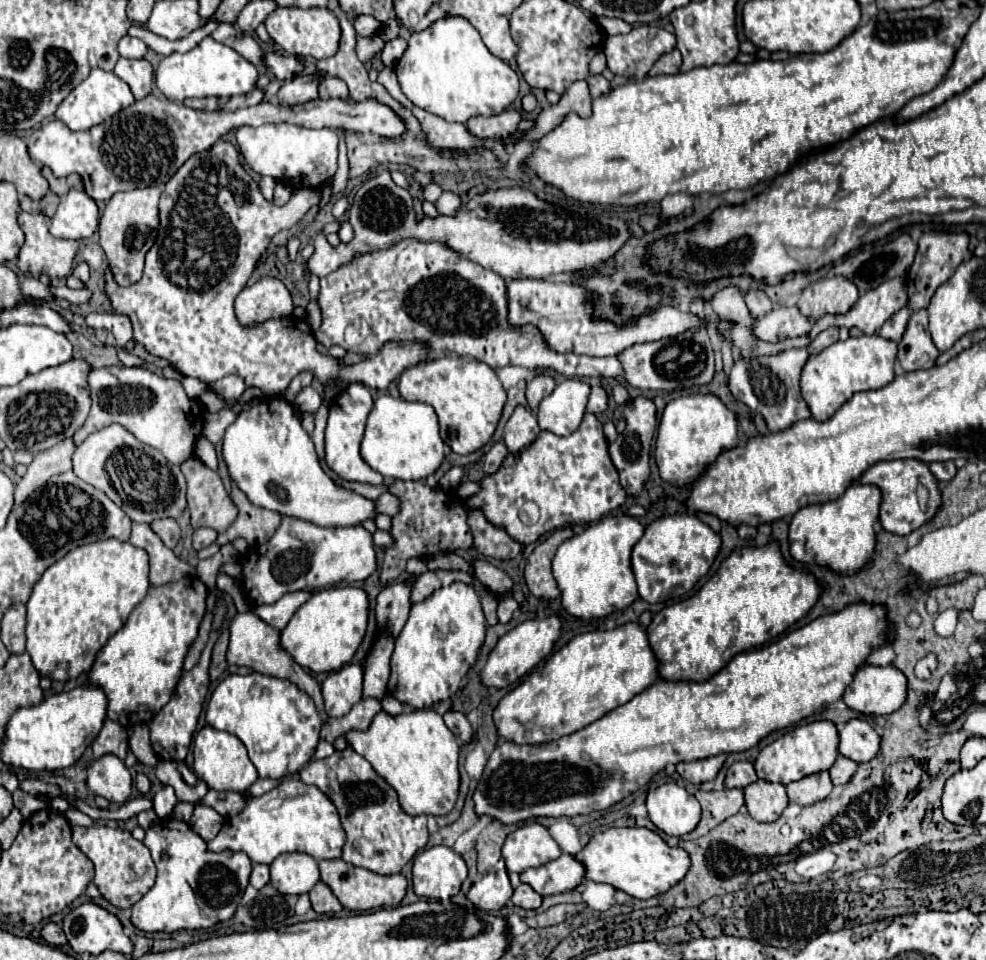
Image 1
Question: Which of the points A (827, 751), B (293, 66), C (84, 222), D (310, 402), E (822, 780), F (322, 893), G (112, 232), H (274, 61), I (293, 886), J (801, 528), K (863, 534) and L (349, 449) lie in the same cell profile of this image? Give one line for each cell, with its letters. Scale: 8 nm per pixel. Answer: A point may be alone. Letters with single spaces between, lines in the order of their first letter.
A
B H
C
D
E
F
G
I
J K
L

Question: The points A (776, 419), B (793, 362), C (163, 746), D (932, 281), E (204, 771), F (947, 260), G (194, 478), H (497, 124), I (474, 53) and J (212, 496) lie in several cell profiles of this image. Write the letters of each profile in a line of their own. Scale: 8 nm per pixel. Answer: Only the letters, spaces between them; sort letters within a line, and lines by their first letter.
A B
C
D F
E
G J
H
I

